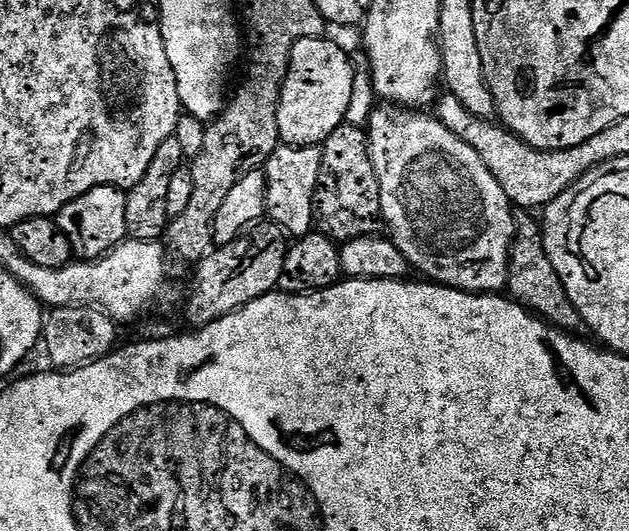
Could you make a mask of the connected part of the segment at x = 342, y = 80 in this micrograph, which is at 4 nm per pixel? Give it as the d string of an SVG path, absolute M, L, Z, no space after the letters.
M302 38L290 54L278 106L278 130L281 141L293 148L323 145L326 137L345 123L351 95L358 87L358 73L352 65L351 55L328 39Z

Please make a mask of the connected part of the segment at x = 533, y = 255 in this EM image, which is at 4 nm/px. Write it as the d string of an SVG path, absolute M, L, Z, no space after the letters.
M528 210L515 213L516 233L512 239L508 259L507 295L547 324L553 324L554 327L569 334L579 333L581 331L579 328L585 327L584 319L578 314L574 302L570 302L570 294L566 294L558 278L558 270L554 270L554 262L550 262L550 254L546 254L541 221L537 217L535 220L532 216L535 215Z

